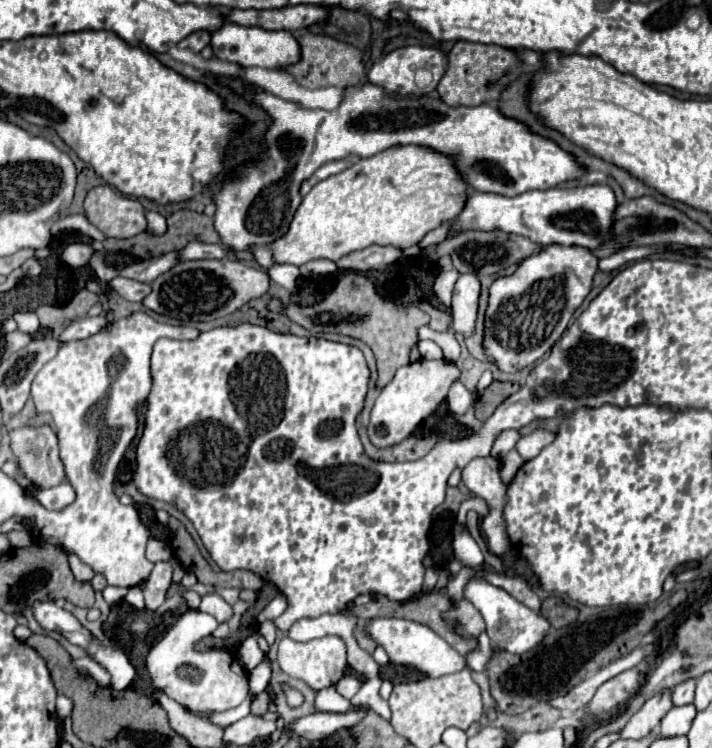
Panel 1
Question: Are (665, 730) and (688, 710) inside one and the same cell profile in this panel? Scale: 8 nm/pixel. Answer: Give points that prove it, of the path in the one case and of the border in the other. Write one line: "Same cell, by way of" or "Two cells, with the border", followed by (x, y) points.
Same cell, by way of (676, 719)

